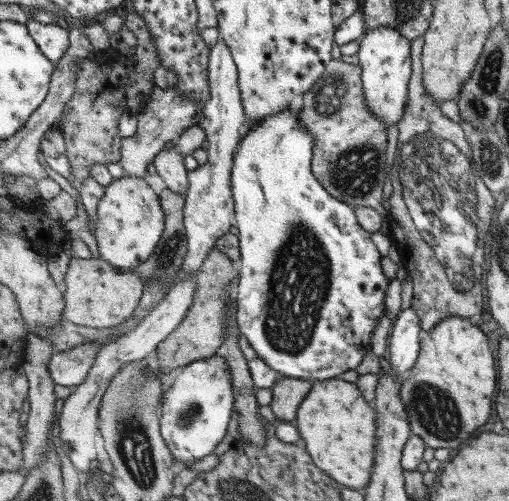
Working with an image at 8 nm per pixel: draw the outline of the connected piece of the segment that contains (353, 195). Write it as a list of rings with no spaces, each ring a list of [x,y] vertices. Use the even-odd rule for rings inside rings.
[[[333,59],[326,68],[326,77],[314,85],[298,102],[300,123],[316,137],[313,173],[334,197],[357,208],[375,207],[385,217],[382,199],[389,193],[388,181],[388,131],[366,105],[362,81],[363,67]],[[340,75],[340,91],[338,91]]]

